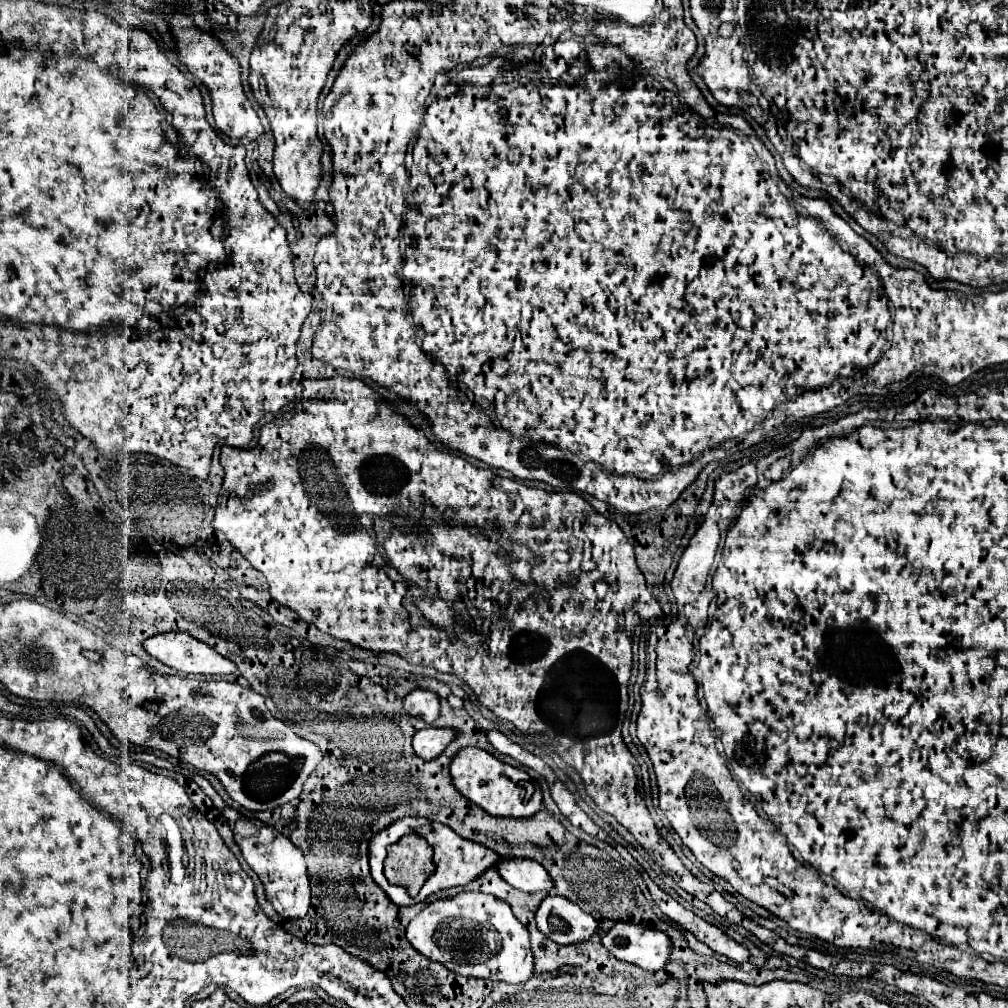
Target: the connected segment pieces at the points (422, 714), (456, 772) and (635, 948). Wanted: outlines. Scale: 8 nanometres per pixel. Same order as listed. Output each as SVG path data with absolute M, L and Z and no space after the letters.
M414 690L404 698L404 708L414 718L432 724L440 716L440 696L430 690Z
M464 748L450 764L452 780L460 794L464 794L468 800L478 804L482 810L486 810L492 816L510 816L510 818L530 818L542 808L542 790L536 790L532 800L522 802L518 794L518 782L526 780L526 772L520 768L514 768L510 764L500 762L492 754L488 754L482 748Z
M632 922L616 924L602 936L602 944L616 958L644 970L664 970L672 956L672 940L664 932Z

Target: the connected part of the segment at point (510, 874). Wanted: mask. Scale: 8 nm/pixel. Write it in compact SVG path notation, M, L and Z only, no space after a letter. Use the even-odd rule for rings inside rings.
M528 858L502 860L498 866L498 872L510 886L522 892L538 892L538 890L552 892L554 890L552 876L536 860L528 860Z

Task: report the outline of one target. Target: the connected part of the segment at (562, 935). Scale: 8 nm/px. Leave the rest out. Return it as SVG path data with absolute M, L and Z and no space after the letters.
M546 896L536 910L536 924L560 946L582 944L600 934L600 922L564 896Z

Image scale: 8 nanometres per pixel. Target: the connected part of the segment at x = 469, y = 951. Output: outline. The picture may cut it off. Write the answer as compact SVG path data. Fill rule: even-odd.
M462 892L450 900L430 902L406 928L408 942L448 970L482 980L522 984L534 974L528 928L500 898L484 892Z

